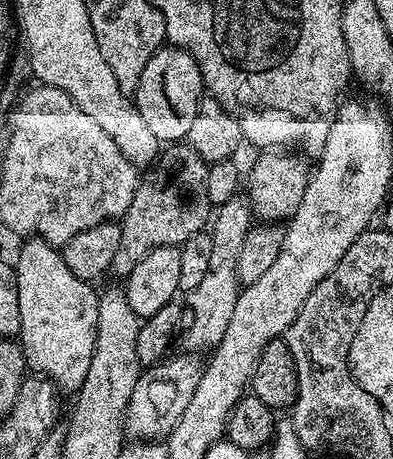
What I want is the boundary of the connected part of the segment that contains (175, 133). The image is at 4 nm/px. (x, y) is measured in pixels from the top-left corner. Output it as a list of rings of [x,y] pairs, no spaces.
[[[167,44],[152,56],[149,64],[145,64],[145,72],[141,72],[133,101],[153,136],[157,136],[160,143],[175,144],[186,139],[193,125],[193,116],[197,116],[197,104],[204,94],[203,77],[193,56],[188,50]]]

